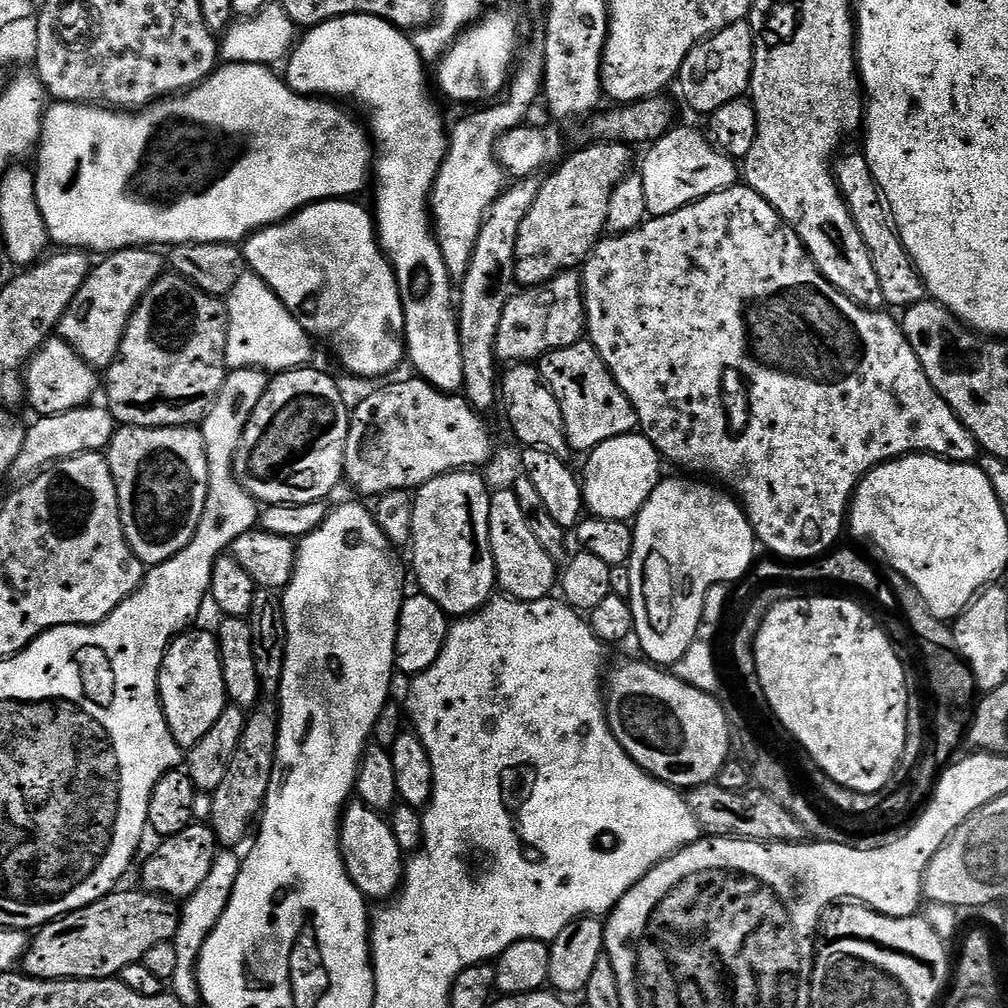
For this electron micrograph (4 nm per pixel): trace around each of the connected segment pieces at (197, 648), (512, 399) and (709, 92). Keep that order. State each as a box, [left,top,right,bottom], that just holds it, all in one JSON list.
[[158,630,230,750],[498,363,570,457],[675,19,754,114]]

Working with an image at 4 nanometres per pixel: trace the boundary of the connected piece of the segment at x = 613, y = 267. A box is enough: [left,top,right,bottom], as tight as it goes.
[582,186,982,556]

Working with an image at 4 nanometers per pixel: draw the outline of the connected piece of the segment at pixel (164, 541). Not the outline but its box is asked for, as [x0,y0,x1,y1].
[106,427,208,566]

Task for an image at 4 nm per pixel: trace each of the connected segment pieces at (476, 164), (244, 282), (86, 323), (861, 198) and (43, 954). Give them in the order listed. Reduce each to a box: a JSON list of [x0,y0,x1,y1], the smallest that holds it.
[[430,47,543,234],[224,274,313,374],[58,246,162,370],[834,151,926,310],[23,891,180,980]]

